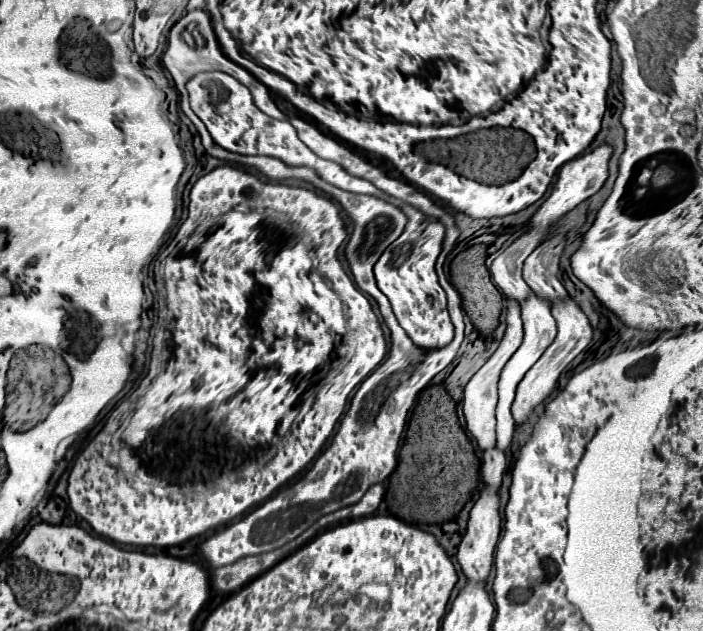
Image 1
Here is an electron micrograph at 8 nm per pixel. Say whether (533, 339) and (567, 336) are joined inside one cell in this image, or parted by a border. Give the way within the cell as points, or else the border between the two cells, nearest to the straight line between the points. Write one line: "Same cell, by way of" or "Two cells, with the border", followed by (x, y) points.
Two cells, with the border (516, 391), (524, 375), (538, 362), (538, 359), (542, 358), (544, 351), (550, 347), (556, 338), (557, 323), (552, 315), (551, 306)

